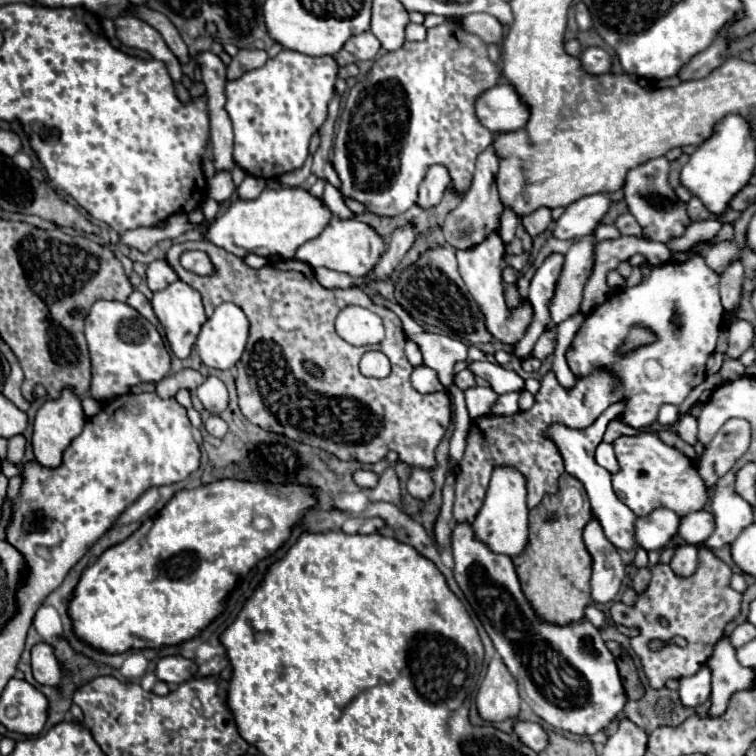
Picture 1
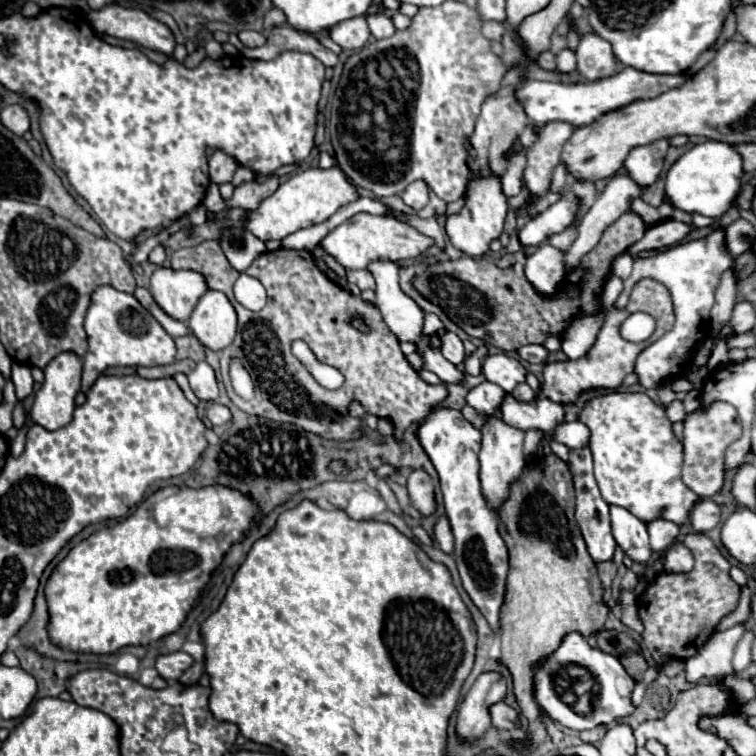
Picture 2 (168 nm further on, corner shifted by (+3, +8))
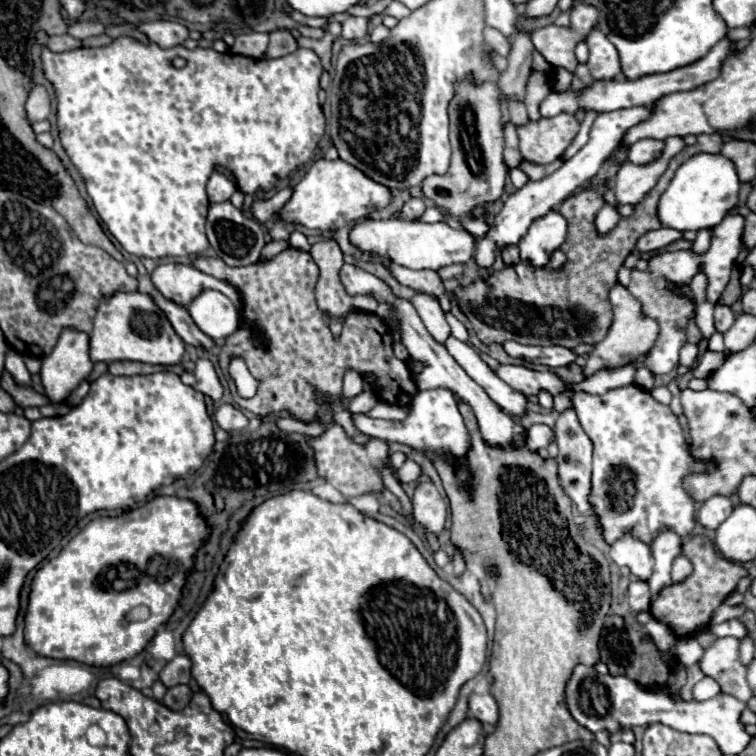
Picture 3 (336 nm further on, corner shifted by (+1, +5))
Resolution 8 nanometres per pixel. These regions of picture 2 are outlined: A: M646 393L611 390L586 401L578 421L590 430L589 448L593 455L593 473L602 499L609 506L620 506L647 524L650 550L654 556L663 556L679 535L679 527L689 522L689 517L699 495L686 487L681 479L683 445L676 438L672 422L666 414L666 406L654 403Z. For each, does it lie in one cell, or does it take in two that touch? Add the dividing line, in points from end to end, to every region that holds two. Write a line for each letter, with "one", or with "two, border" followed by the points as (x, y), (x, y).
A: two, border (647, 524), (654, 518), (660, 517), (670, 520), (679, 526)

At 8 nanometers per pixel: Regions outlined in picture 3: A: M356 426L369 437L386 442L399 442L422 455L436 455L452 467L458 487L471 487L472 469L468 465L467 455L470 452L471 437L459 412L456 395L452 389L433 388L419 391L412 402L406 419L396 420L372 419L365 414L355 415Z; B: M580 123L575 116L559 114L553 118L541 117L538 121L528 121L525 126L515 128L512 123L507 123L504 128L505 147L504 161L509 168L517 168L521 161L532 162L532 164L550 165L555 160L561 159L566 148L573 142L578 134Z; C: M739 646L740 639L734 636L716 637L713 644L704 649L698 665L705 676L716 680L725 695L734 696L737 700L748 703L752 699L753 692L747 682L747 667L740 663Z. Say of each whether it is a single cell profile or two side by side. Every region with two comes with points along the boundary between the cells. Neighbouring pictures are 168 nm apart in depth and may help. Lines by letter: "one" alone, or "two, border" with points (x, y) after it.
A: one
B: two, border (517, 129), (518, 149), (523, 160)
C: one

